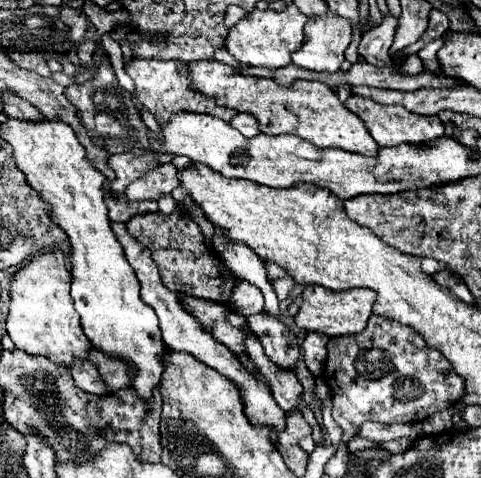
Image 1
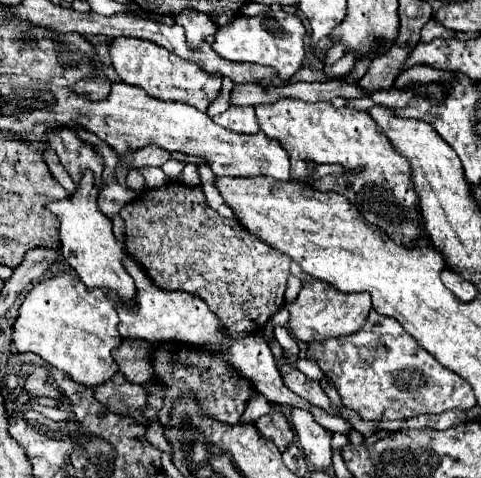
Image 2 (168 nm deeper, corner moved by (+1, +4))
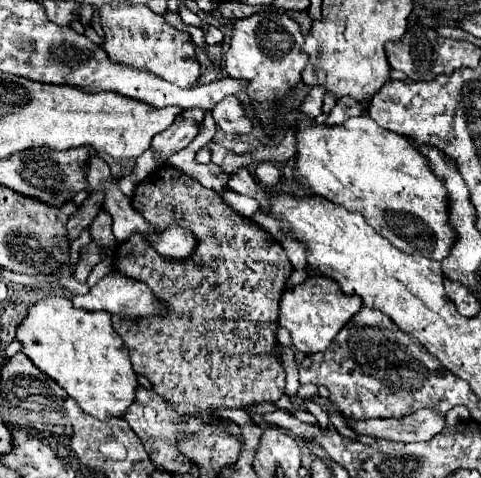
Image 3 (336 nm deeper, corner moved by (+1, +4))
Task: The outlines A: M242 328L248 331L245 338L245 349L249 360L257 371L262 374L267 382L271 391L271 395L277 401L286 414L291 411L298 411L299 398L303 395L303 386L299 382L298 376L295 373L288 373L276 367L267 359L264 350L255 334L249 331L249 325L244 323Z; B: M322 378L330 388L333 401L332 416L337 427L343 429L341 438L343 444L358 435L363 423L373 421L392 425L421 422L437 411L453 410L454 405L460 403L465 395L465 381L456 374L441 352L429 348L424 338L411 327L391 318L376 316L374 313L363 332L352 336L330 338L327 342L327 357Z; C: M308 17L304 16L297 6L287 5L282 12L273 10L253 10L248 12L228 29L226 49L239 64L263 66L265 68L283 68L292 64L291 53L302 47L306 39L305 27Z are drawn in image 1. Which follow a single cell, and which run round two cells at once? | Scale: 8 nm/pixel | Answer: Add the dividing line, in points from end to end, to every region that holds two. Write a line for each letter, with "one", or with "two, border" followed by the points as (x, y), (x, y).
A: one
B: one
C: one

